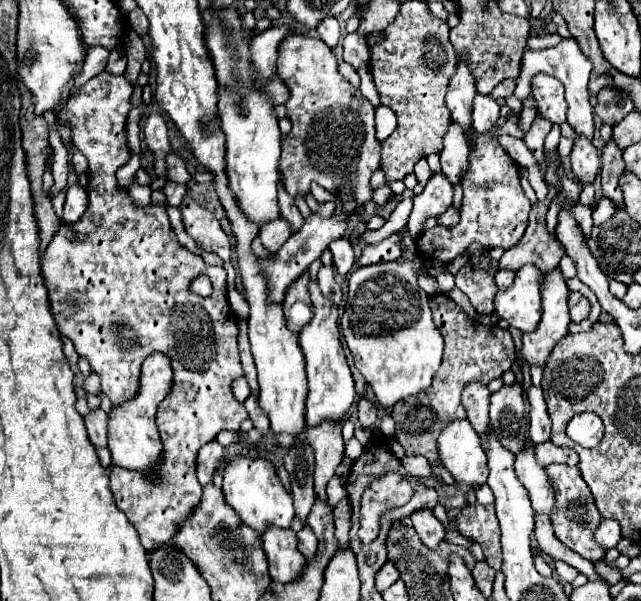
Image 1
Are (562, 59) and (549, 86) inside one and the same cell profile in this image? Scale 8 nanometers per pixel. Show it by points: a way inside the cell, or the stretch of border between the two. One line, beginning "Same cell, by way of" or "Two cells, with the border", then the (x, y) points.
Two cells, with the border (530, 94), (530, 82), (536, 74), (546, 73), (559, 79), (562, 86), (564, 86), (564, 96), (568, 103), (566, 121)

